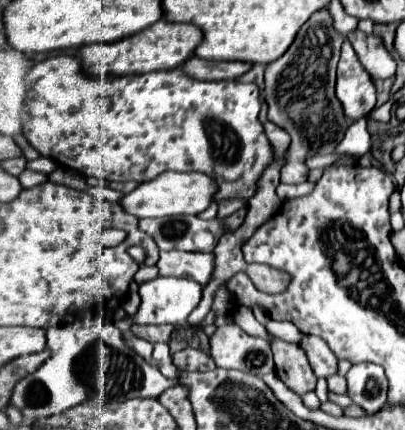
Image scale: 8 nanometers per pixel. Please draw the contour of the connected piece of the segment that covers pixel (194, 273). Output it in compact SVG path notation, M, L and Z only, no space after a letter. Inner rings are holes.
M161 251L159 253L159 275L189 277L201 285L207 285L213 271L211 253L183 253L183 251Z

